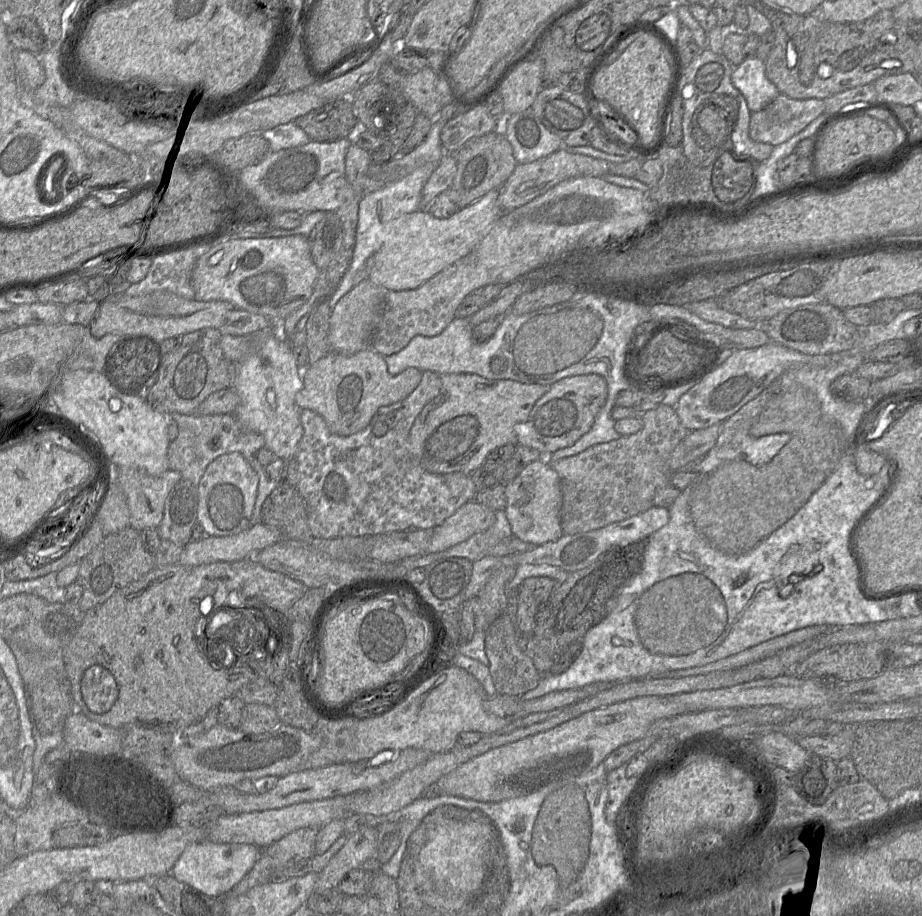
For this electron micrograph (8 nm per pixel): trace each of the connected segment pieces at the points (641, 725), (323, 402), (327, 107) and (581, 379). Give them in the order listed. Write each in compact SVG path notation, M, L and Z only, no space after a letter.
M640 696L597 708L547 731L491 749L461 764L437 780L442 795L454 795L480 802L498 802L529 795L549 783L560 783L585 774L618 747L640 740L658 719L684 712L681 702L667 696Z
M371 347L351 355L330 351L316 363L308 365L303 374L303 388L296 394L295 401L300 409L310 409L320 414L332 433L348 436L364 429L379 408L405 399L419 385L422 373L417 368L409 367L397 375L390 374L384 356Z
M350 97L327 101L322 107L297 118L295 123L312 141L319 142L353 138L359 130Z
M582 374L556 381L536 401L528 418L514 425L517 443L537 449L543 456L573 445L591 429L606 395L607 384L599 374Z

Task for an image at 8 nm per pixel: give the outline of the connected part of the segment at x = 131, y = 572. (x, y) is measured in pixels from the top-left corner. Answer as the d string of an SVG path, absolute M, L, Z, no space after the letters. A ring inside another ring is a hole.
M130 526L107 536L79 565L77 581L83 586L83 595L78 607L82 612L104 603L116 591L141 579L156 567L154 555L145 548L140 531Z

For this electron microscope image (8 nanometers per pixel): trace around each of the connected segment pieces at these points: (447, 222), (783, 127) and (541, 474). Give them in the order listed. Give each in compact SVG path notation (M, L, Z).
M493 189L474 203L448 218L436 218L427 209L406 213L385 227L382 247L366 261L368 279L388 290L409 290L421 286L433 276L467 256L486 231L502 215L499 189Z
M779 94L764 109L752 112L749 136L756 142L777 146L824 114L825 99L793 99Z
M543 457L528 464L506 485L507 504L504 509L512 528L512 535L535 545L555 541L564 535L561 524L563 495L556 470Z

